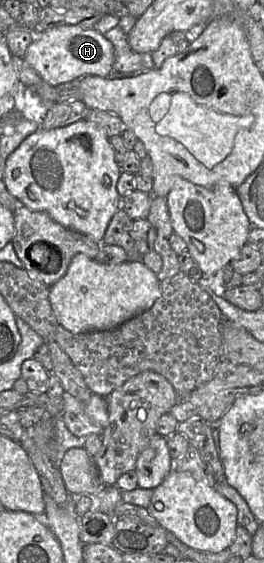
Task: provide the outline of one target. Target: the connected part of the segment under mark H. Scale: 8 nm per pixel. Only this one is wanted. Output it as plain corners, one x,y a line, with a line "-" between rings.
75,25
54,27
40,34
34,34
34,40
22,57
49,85
57,87
61,84
79,80
85,76
105,78
113,71
115,50
113,44
94,28
85,28

